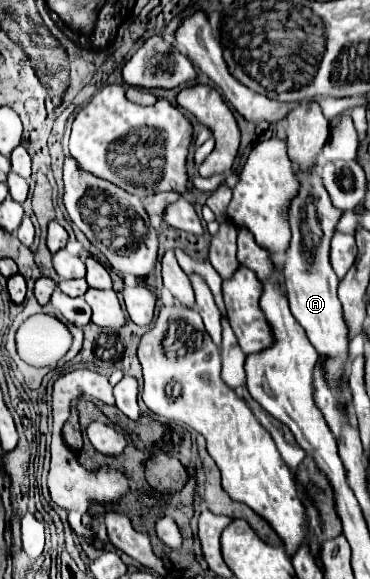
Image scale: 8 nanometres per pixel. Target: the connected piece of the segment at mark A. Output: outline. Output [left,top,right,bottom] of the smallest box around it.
[284,172,352,390]

